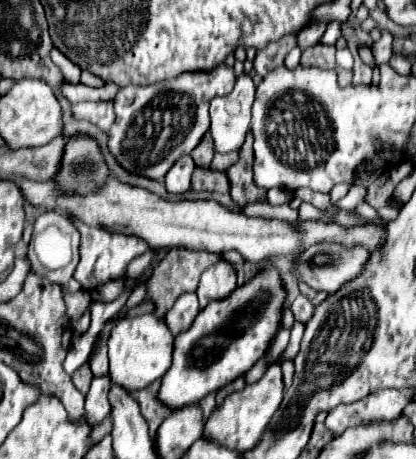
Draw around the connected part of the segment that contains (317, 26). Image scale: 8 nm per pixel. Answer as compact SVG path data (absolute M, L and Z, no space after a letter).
M314 22L314 24L310 24L310 28L302 28L302 32L298 32L298 48L306 50L306 48L314 46L326 32L326 26L328 26L328 22Z

